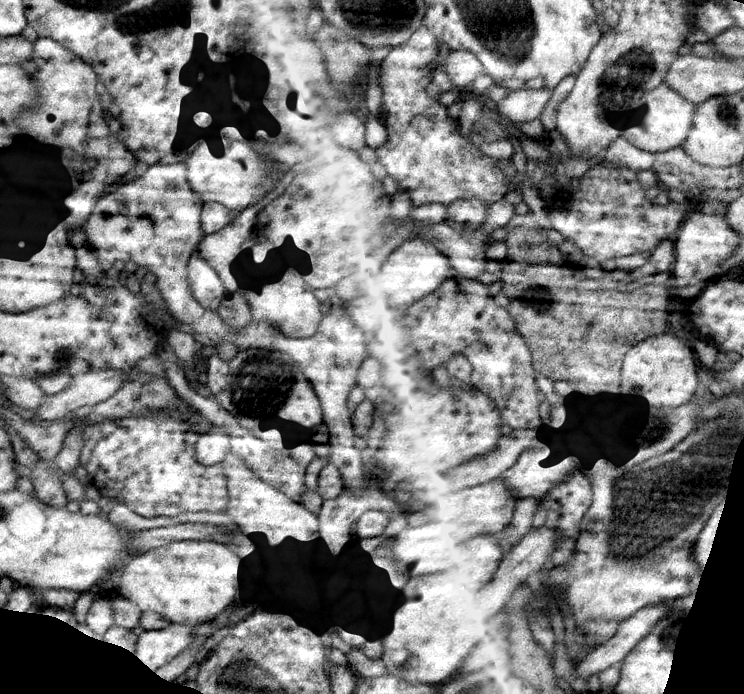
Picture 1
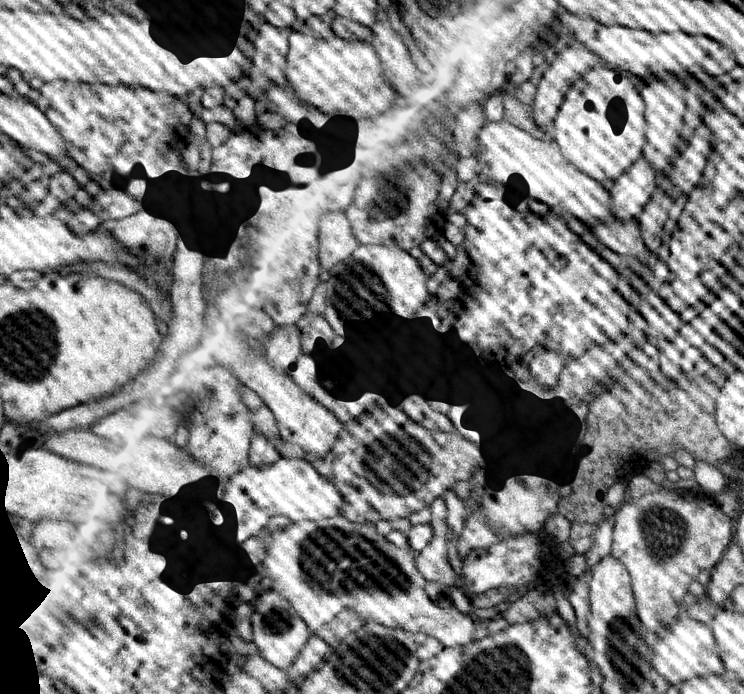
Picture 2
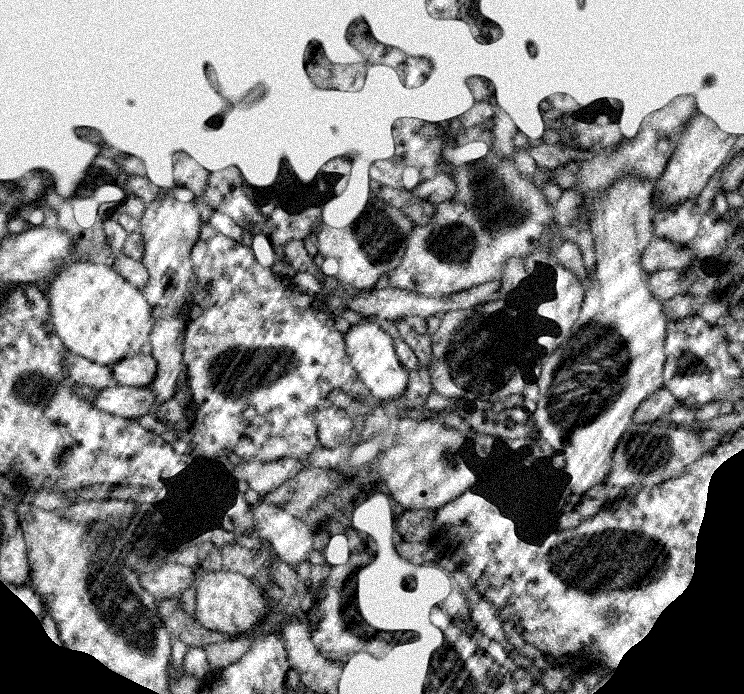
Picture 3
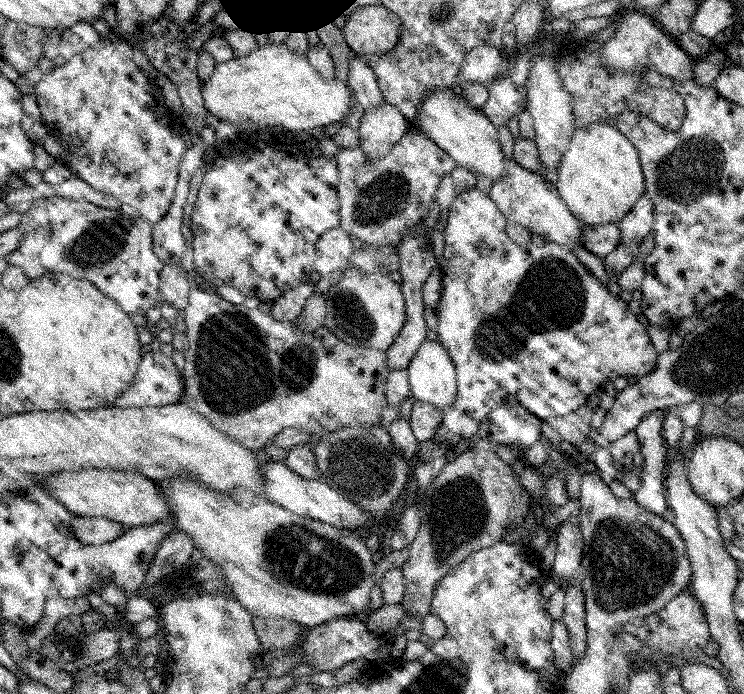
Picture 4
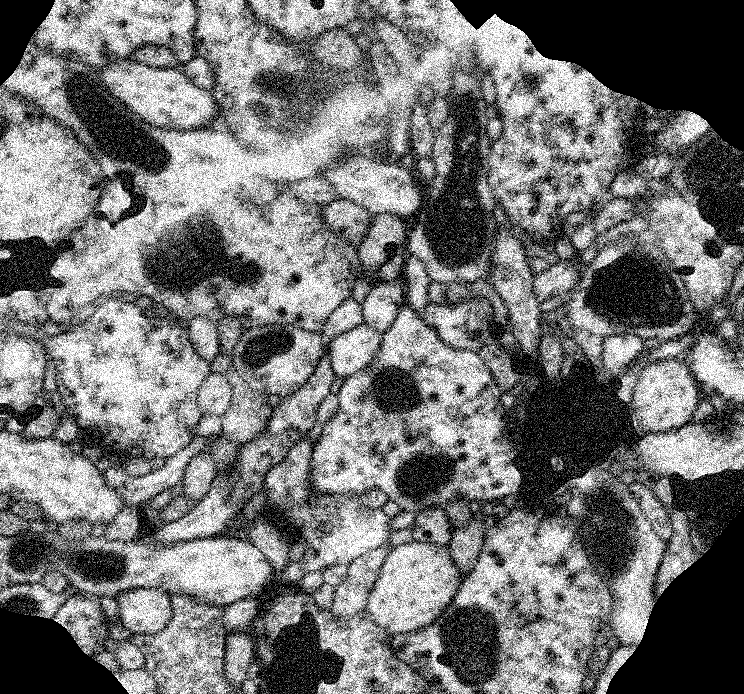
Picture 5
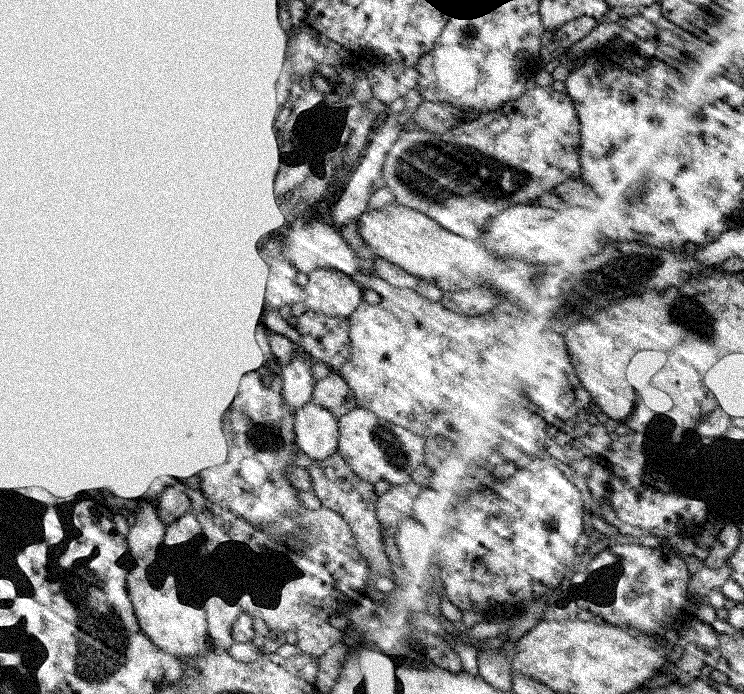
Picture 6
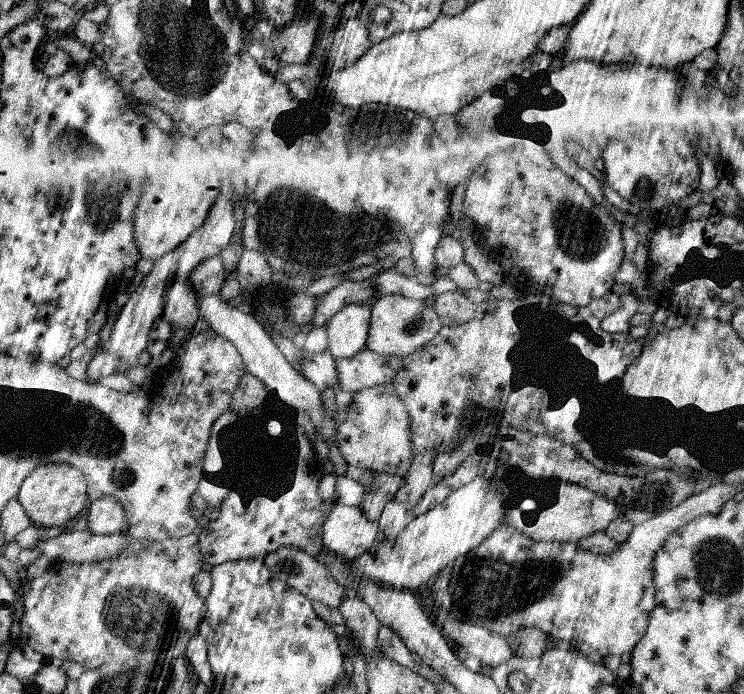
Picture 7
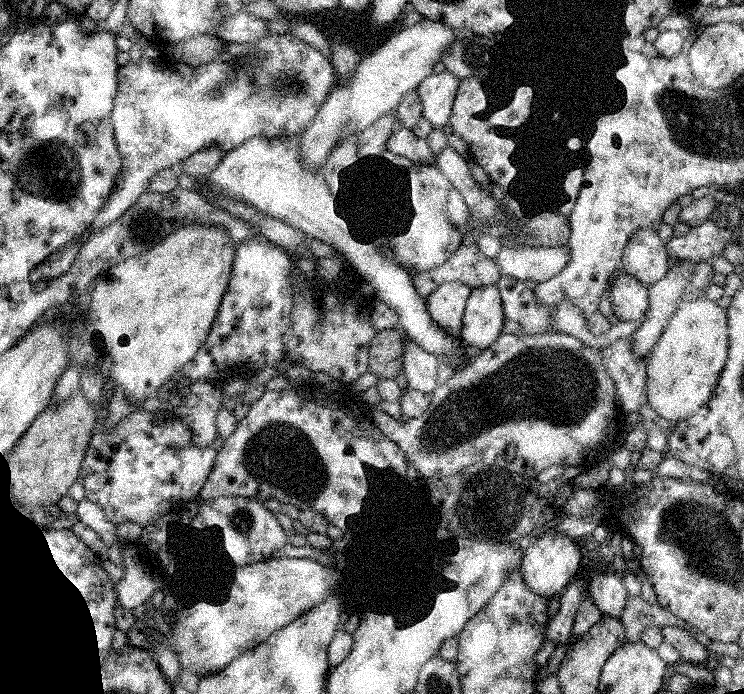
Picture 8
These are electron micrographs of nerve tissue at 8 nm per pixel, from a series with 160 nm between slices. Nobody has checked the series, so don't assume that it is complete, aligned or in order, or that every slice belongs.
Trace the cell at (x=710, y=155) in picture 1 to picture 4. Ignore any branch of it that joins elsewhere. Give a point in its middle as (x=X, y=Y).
(x=705, y=684)

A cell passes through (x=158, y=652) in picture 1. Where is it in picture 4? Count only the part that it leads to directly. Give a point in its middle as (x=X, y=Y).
(x=372, y=30)

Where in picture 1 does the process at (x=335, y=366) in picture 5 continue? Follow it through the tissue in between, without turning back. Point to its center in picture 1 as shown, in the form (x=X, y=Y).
(x=411, y=270)

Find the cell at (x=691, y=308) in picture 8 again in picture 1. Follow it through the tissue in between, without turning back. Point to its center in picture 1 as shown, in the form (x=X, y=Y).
(x=436, y=618)

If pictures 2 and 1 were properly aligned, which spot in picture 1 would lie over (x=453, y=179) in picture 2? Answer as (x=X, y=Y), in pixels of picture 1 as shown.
(x=317, y=523)

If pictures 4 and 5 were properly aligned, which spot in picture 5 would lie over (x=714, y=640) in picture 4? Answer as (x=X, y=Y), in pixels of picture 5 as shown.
(x=743, y=260)

